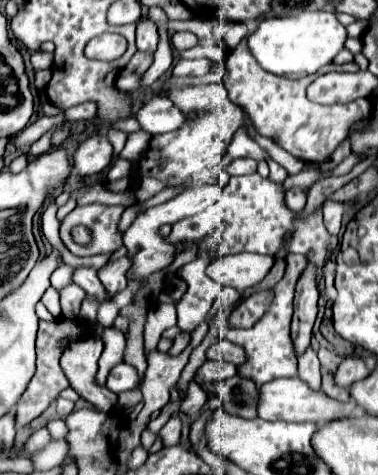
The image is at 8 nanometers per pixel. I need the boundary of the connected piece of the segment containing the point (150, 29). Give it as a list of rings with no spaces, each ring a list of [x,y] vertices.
[[[142,18],[136,26],[136,48],[140,52],[154,54],[156,46],[158,46],[158,40],[160,40],[160,36],[158,36],[156,24],[150,18]]]

